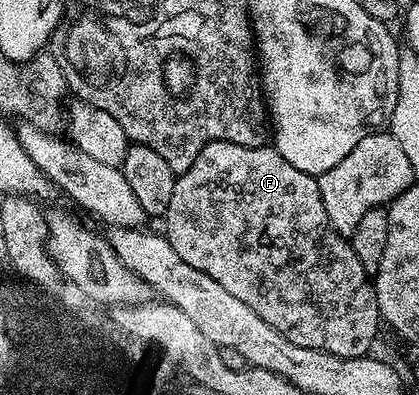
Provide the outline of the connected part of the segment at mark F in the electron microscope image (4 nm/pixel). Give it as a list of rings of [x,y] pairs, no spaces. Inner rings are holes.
[[[227,140],[208,142],[208,146],[204,146],[204,150],[196,154],[196,162],[188,166],[183,176],[175,179],[172,202],[168,202],[164,223],[167,242],[172,250],[176,250],[176,254],[180,254],[180,258],[184,258],[184,262],[188,262],[188,266],[196,266],[196,270],[208,274],[208,278],[216,278],[216,282],[220,282],[220,286],[224,286],[228,294],[233,294],[235,298],[240,298],[240,302],[244,302],[244,306],[256,310],[256,314],[260,314],[260,318],[264,318],[268,326],[280,330],[280,334],[284,334],[288,342],[296,342],[296,346],[308,346],[308,350],[336,354],[340,358],[360,358],[371,351],[370,347],[378,336],[378,324],[380,325],[374,285],[368,279],[364,266],[360,266],[360,258],[356,258],[349,239],[341,236],[328,222],[328,210],[324,210],[324,198],[320,198],[318,177],[304,174],[304,170],[296,170],[296,166],[292,166],[292,162],[288,162],[288,158],[284,158],[277,148],[249,148]]]

